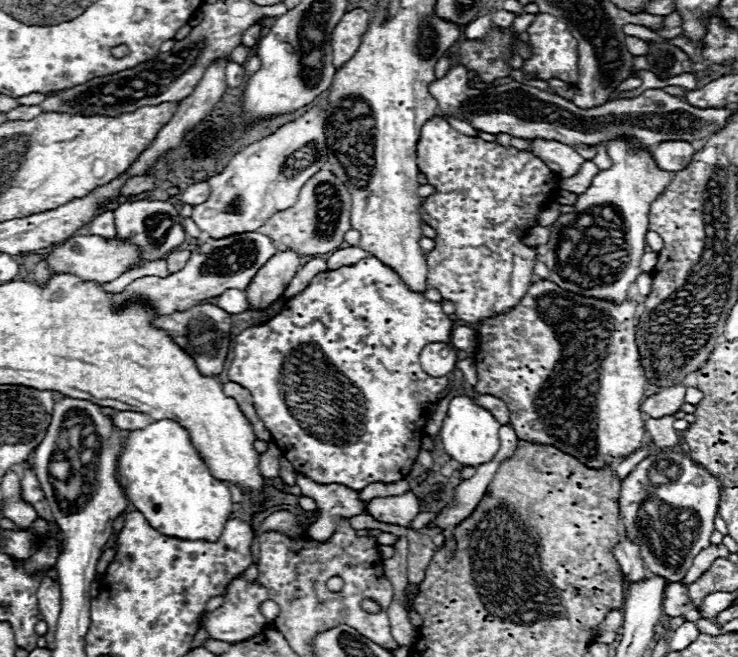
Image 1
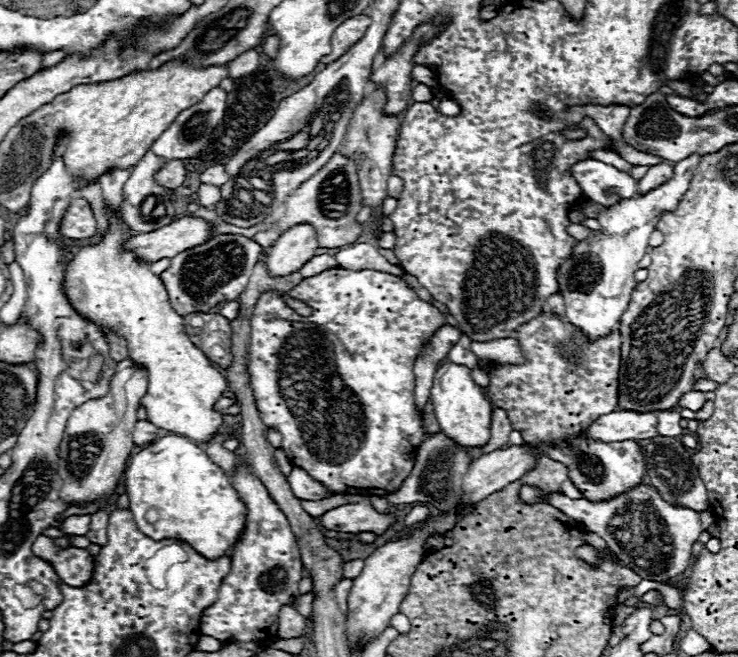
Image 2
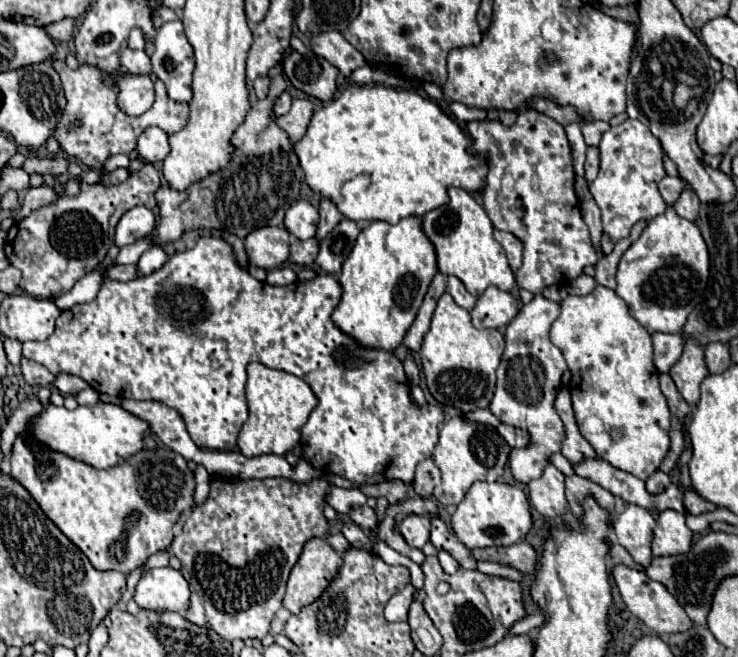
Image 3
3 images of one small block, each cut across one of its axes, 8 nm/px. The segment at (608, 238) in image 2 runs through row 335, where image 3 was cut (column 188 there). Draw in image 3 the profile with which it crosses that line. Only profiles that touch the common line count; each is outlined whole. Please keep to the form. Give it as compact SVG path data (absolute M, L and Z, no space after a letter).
M170 566L152 568L144 574L136 586L134 602L156 614L162 612L186 612L190 606L190 588L180 570Z

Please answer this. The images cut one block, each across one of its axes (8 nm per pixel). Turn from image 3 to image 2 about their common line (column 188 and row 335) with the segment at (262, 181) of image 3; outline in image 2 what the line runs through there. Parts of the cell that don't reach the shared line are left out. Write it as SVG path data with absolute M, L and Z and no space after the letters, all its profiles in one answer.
M202 314L202 320L204 326L194 328L188 322L188 316L184 318L184 328L188 338L208 356L210 362L214 362L220 368L228 368L232 364L230 320L220 314Z

